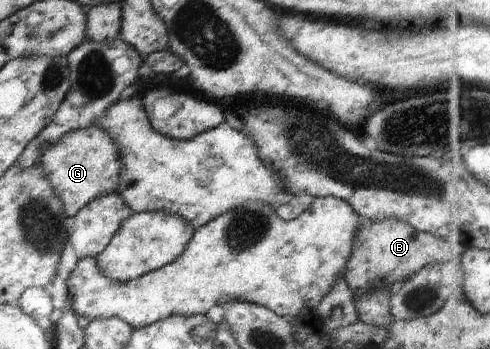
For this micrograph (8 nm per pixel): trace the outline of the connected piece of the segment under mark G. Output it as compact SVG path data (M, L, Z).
M96 126L69 131L55 142L42 146L35 161L53 194L63 203L66 218L75 217L77 211L95 197L116 192L121 163L108 132Z

